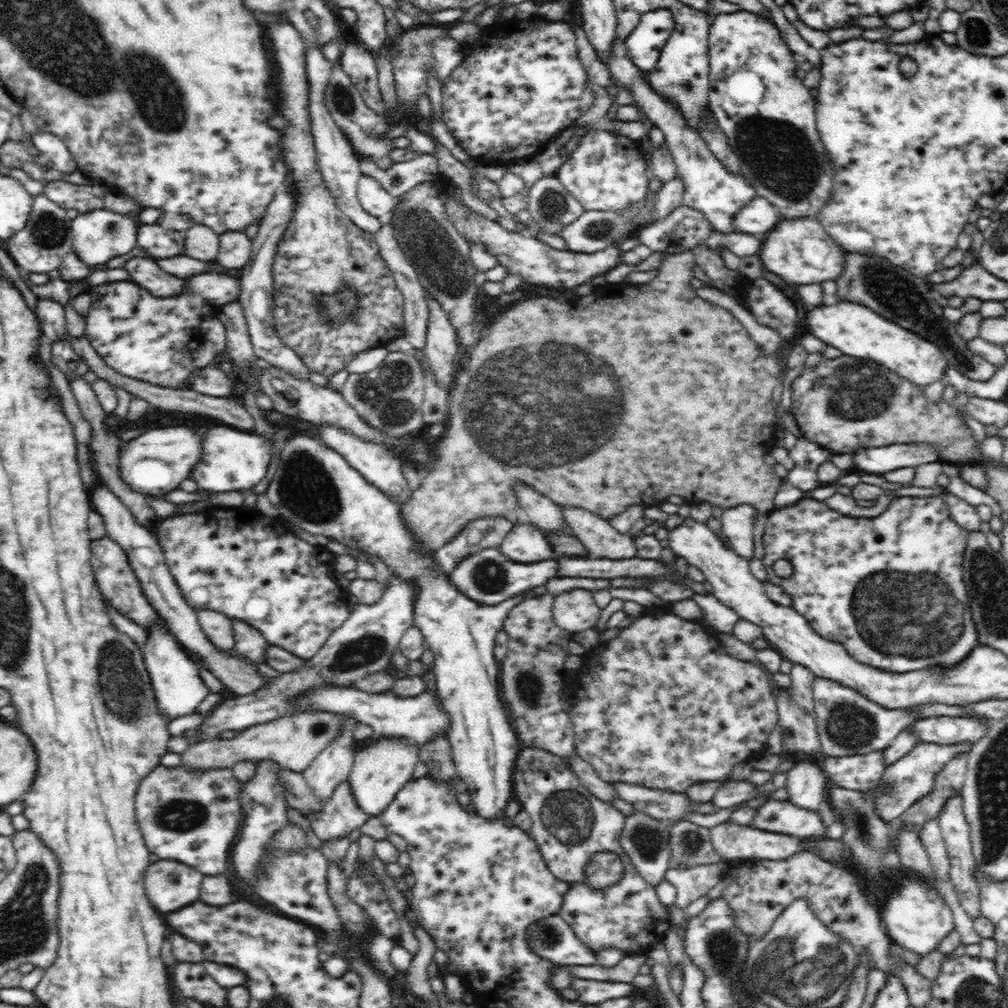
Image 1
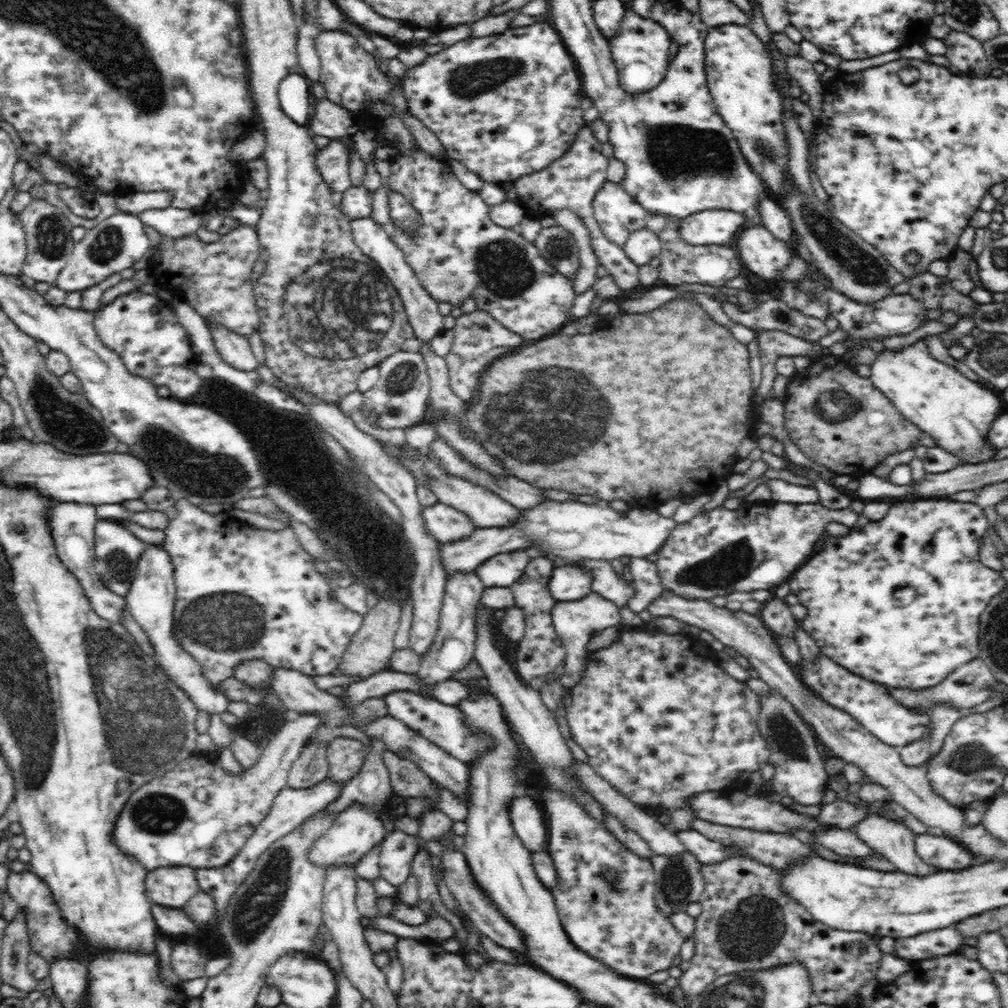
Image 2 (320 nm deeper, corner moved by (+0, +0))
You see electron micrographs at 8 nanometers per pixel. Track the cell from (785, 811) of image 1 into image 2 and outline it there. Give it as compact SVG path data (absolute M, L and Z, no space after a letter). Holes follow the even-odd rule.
M832 827L826 831L814 831L810 834L817 843L826 846L840 856L860 860L860 858L866 858L875 853L875 850L868 847L851 829Z

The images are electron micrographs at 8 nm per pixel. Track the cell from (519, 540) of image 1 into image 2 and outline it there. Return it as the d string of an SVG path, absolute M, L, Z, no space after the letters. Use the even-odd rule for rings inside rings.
M530 551L503 553L484 561L475 574L485 588L509 588L523 576L532 555Z

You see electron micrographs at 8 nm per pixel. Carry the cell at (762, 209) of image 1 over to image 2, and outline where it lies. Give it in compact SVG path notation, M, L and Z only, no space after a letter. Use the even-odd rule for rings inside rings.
M708 210L681 220L679 233L682 240L692 245L732 245L747 227L745 218L730 210Z

